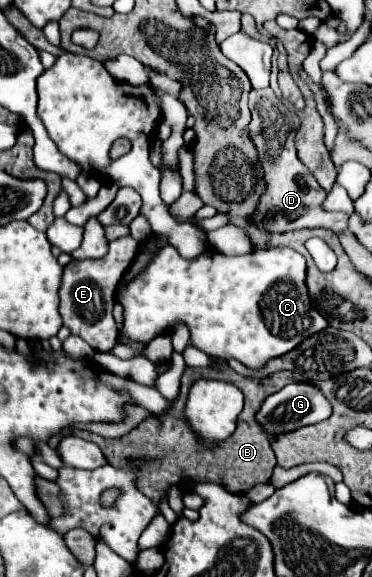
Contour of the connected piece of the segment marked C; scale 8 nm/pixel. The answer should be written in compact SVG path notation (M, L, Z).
M167 245L159 249L147 267L125 285L121 295L117 295L117 301L123 305L119 343L147 345L155 337L169 333L177 323L183 323L191 333L189 345L197 347L199 351L225 361L237 359L251 369L261 369L267 361L293 351L303 339L329 327L329 321L311 303L305 275L307 261L291 247L265 247L253 249L247 255L229 257L207 245L199 257L185 259L173 245Z

